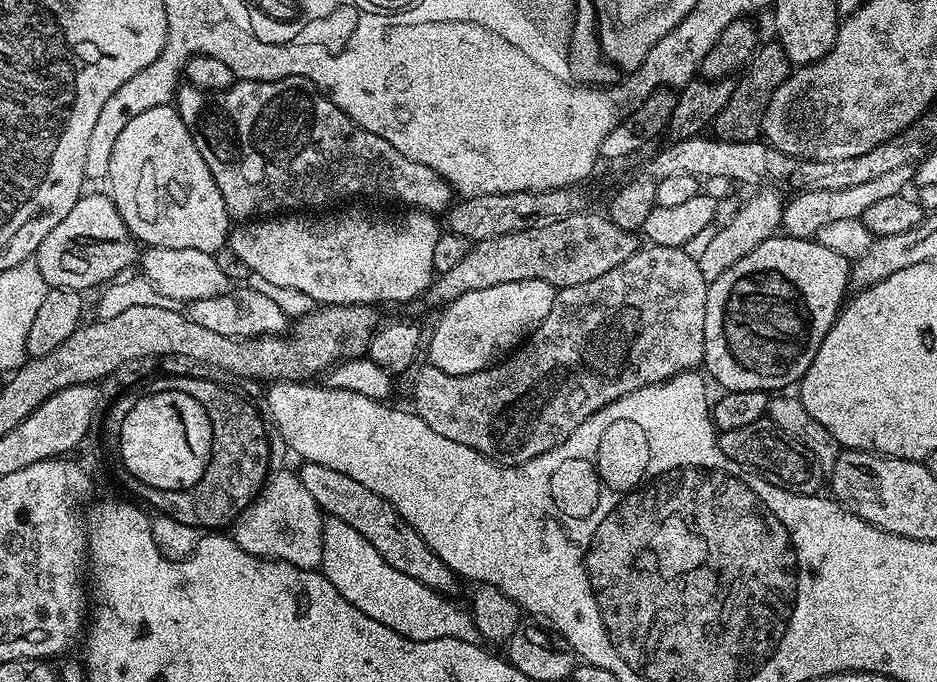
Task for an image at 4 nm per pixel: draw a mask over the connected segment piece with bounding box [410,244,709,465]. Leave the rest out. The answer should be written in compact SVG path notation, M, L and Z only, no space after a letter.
M651 246L641 247L622 266L614 266L607 274L601 274L590 282L582 282L578 286L566 286L559 289L554 298L554 306L550 306L550 314L542 318L542 322L536 331L515 349L511 354L503 357L490 368L483 368L474 374L446 374L446 370L438 370L438 366L431 363L419 371L419 377L415 381L414 392L410 397L417 416L434 430L434 434L443 434L450 438L450 442L458 442L462 446L470 446L478 454L482 454L485 460L492 460L496 464L521 464L530 462L530 458L538 458L547 452L553 452L558 445L566 442L586 418L590 418L598 410L602 410L608 404L613 404L618 398L630 394L639 388L645 388L651 384L661 384L676 376L679 372L691 372L699 369L704 362L704 327L706 326L706 294L708 293L709 281L702 278L700 262L690 258L682 248L674 246Z

